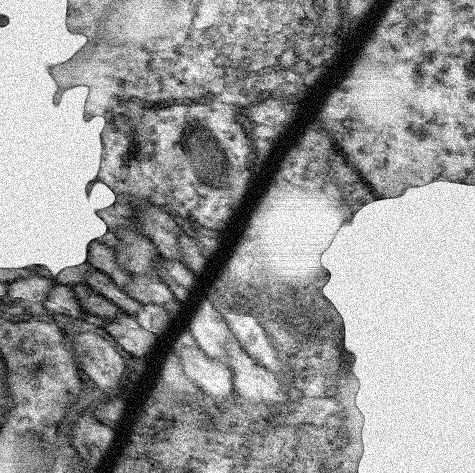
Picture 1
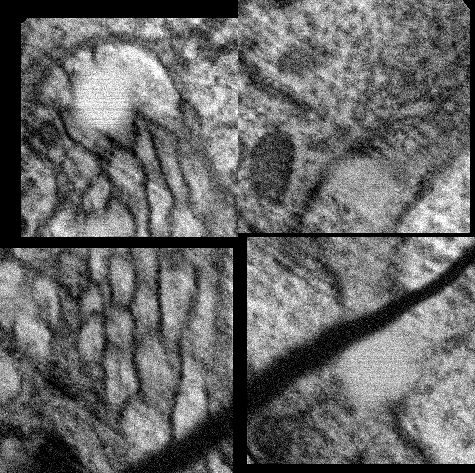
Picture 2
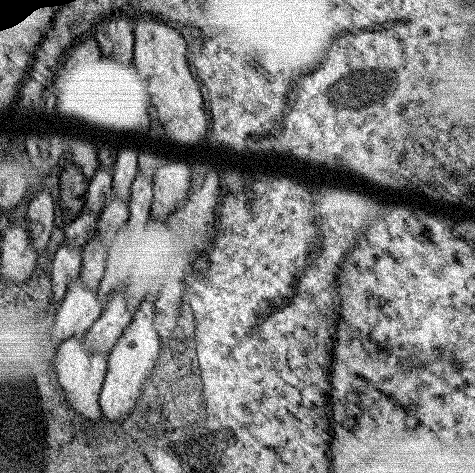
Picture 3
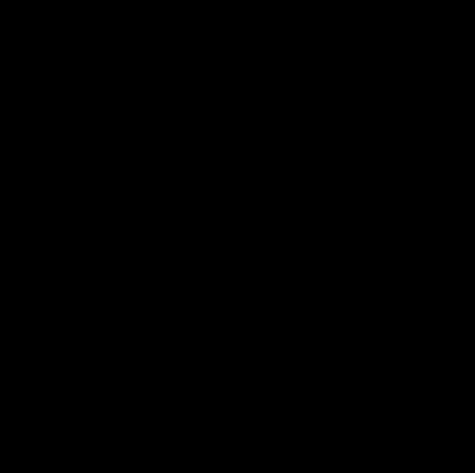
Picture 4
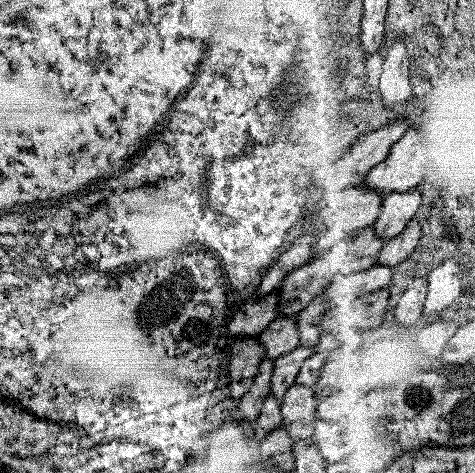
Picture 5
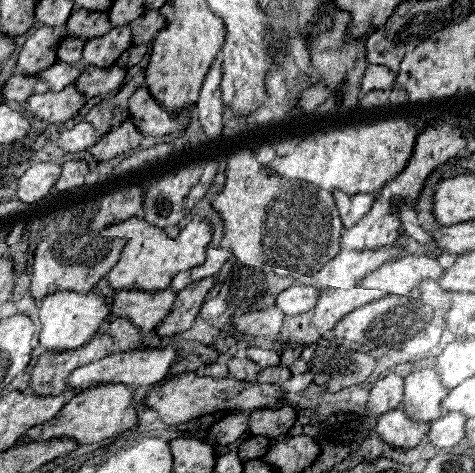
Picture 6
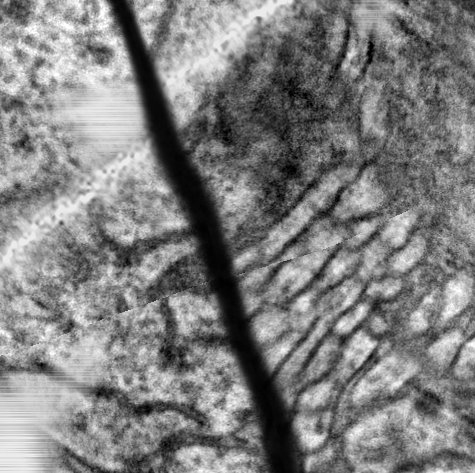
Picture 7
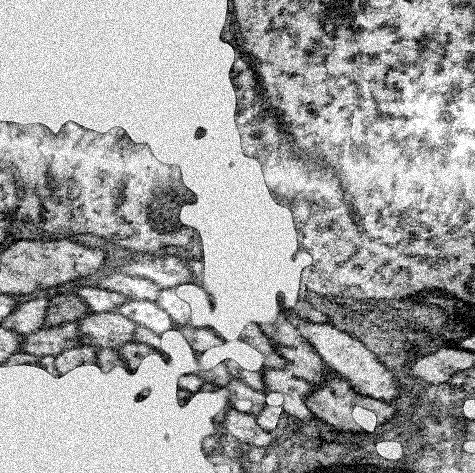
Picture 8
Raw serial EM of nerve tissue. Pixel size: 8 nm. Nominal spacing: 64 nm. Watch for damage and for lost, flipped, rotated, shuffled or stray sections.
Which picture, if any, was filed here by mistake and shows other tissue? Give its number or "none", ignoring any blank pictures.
6

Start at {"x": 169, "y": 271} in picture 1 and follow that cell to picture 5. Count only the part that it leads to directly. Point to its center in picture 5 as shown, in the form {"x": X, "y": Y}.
{"x": 302, "y": 287}

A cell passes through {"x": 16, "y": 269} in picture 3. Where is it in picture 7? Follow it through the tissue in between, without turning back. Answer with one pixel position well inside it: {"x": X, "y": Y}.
{"x": 458, "y": 291}

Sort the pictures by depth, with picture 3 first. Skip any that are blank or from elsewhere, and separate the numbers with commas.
3, 8, 2, 5, 7, 1

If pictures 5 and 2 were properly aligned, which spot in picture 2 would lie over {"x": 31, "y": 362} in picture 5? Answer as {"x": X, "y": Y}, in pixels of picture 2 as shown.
{"x": 348, "y": 35}

